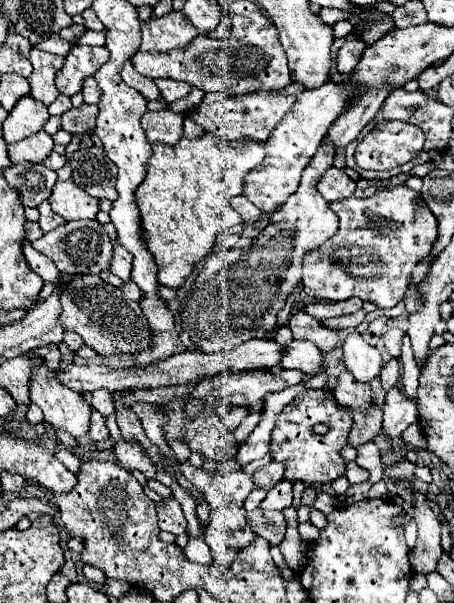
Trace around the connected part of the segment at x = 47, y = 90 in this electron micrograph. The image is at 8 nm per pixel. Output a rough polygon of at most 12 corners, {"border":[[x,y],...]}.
{"border":[[32,47],[32,97],[48,105],[58,97],[54,77],[64,57]]}

